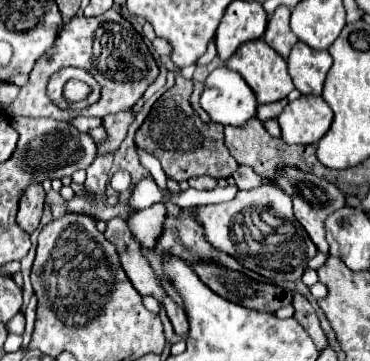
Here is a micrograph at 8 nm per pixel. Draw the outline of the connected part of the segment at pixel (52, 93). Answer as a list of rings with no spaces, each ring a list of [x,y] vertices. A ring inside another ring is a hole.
[[[64,68],[64,70],[60,70],[58,74],[52,75],[52,80],[48,82],[47,94],[49,98],[62,109],[66,109],[68,106],[72,109],[81,109],[99,100],[100,86],[98,82],[92,78],[92,74],[88,74],[88,72],[82,72],[82,70],[76,70],[76,68]],[[72,78],[74,78],[74,80],[80,80],[80,82],[84,82],[84,84],[88,84],[88,86],[92,88],[92,93],[87,100],[70,104],[62,99],[64,84],[66,84],[68,80],[72,80]]]

